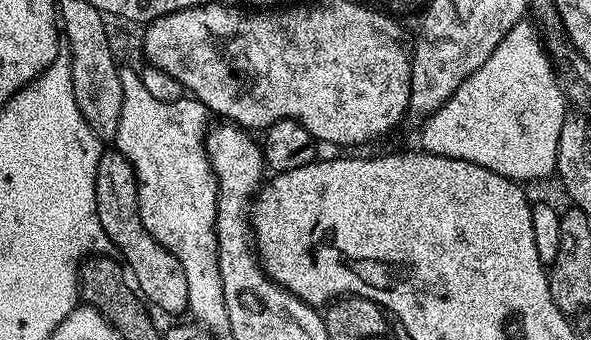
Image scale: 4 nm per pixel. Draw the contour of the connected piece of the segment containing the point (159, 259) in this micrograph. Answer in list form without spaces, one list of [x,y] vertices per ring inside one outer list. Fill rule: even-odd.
[[[104,151],[100,155],[97,174],[95,175],[95,201],[97,202],[97,214],[101,226],[112,245],[119,248],[119,244],[123,244],[119,248],[120,253],[118,252],[118,255],[129,265],[130,271],[133,273],[134,283],[144,301],[151,306],[156,304],[163,312],[186,313],[189,302],[189,282],[185,282],[181,278],[177,258],[173,258],[173,254],[169,254],[169,250],[161,247],[148,234],[146,227],[140,223],[141,216],[138,211],[115,212],[115,204],[127,204],[130,200],[132,203],[136,199],[137,181],[135,170],[128,160],[119,151],[110,151]]]

